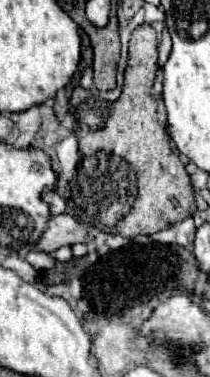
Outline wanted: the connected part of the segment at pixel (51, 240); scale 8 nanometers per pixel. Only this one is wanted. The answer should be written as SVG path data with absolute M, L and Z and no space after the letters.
M55 215L49 219L47 229L39 237L39 241L33 245L35 251L53 253L61 245L73 245L73 243L85 243L85 227L77 223L71 215Z

